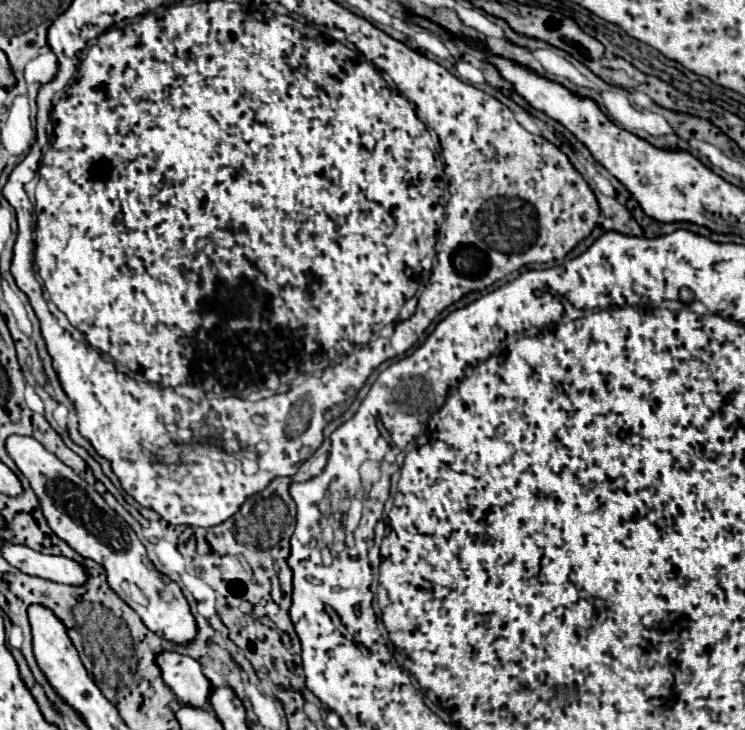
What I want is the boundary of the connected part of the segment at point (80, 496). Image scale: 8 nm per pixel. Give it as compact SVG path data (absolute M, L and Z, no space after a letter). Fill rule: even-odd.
M8 436L6 450L20 472L28 478L50 530L82 558L98 562L106 570L108 586L142 618L152 632L162 632L164 638L176 644L186 644L192 640L196 636L196 622L180 586L168 576L160 574L154 564L146 560L146 550L138 536L104 502L104 498L72 468L60 462L30 436Z

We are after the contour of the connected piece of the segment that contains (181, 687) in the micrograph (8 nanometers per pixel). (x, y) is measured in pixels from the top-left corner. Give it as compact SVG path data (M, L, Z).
M158 652L154 662L162 672L162 680L180 702L192 706L204 706L208 702L210 680L202 674L194 658L176 652Z

